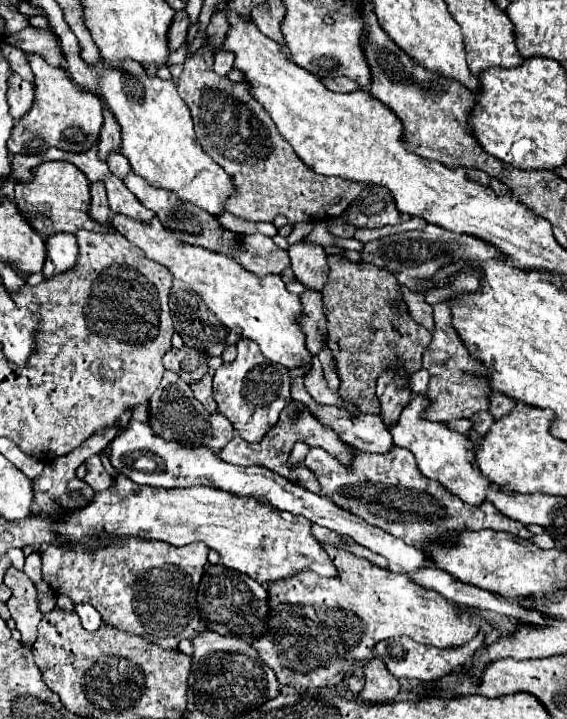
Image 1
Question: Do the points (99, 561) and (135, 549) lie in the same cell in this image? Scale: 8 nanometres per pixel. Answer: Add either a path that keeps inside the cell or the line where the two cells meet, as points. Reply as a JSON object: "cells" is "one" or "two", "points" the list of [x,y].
{"cells":"one","points":[[106,553]]}

